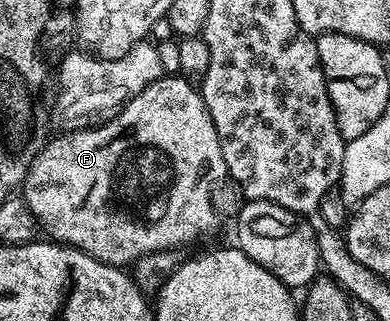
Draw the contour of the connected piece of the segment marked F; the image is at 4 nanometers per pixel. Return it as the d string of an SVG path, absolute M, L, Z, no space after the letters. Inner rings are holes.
M166 74L158 82L154 82L142 94L138 94L126 104L122 111L112 120L99 124L96 128L81 128L68 130L63 134L47 141L44 147L34 158L30 170L26 174L22 185L22 198L30 206L37 225L42 229L45 237L51 238L55 243L63 244L69 248L77 248L79 252L85 252L88 256L100 260L104 264L128 266L142 256L151 255L154 252L174 250L178 244L186 244L194 239L199 232L204 232L216 220L216 212L212 209L212 187L216 180L225 179L228 176L228 167L222 158L222 146L218 142L218 130L210 118L210 114L204 105L204 97L198 91L191 79L180 74ZM128 220L145 220L148 223L148 232L128 232Z

